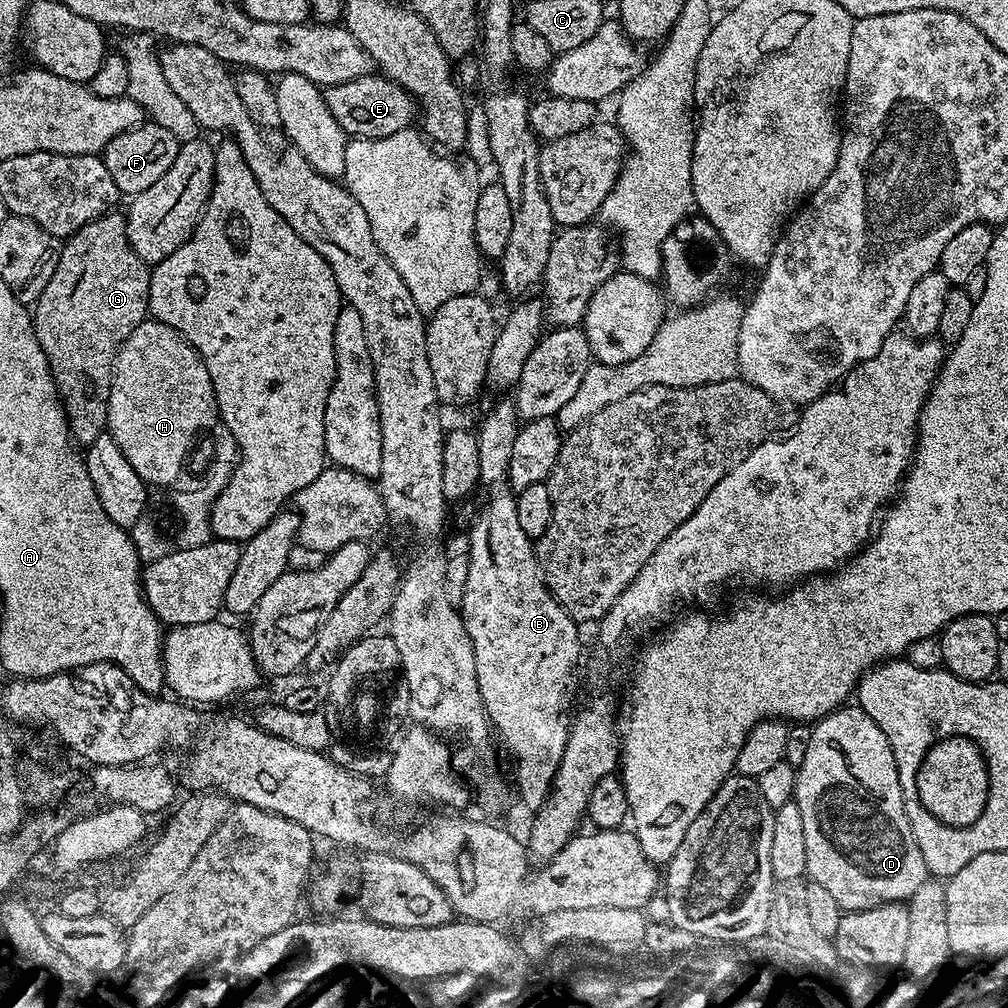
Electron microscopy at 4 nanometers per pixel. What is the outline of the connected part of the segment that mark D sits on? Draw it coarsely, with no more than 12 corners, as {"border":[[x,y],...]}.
{"border":[[870,714],[815,721],[796,769],[807,879],[844,912],[930,873]]}

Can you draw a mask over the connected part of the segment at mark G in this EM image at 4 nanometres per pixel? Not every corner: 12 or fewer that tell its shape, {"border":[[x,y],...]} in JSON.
{"border":[[109,210],[59,245],[30,312],[80,446],[150,268]]}

